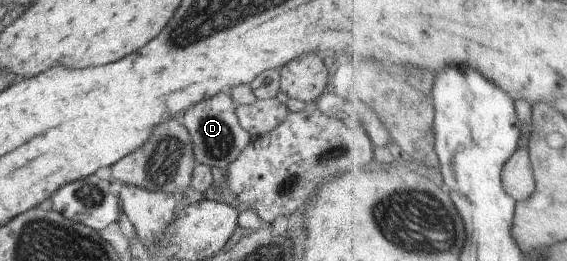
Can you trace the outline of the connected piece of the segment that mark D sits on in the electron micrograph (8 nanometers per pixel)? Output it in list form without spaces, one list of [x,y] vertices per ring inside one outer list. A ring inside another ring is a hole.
[[[222,92],[213,95],[209,101],[201,101],[193,105],[189,111],[183,113],[181,124],[189,133],[189,139],[193,145],[193,159],[196,164],[225,169],[239,157],[241,149],[249,145],[251,137],[237,124],[234,109],[231,97]]]

